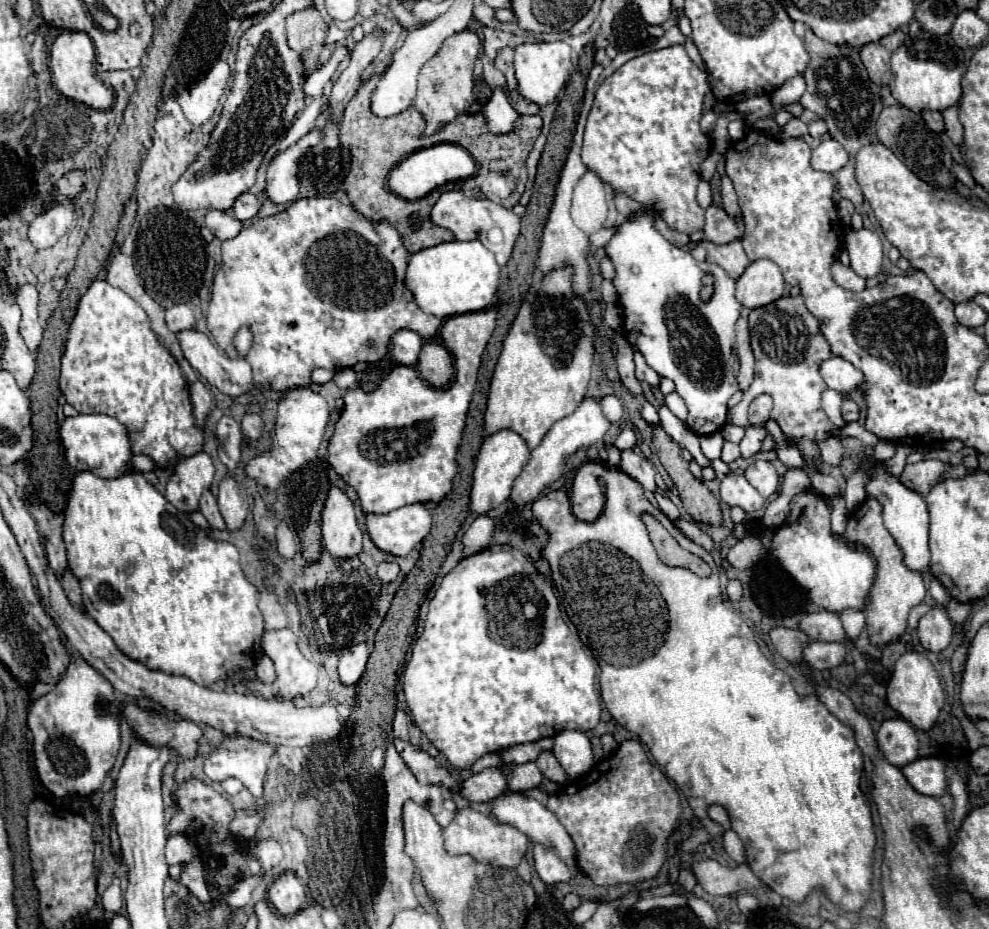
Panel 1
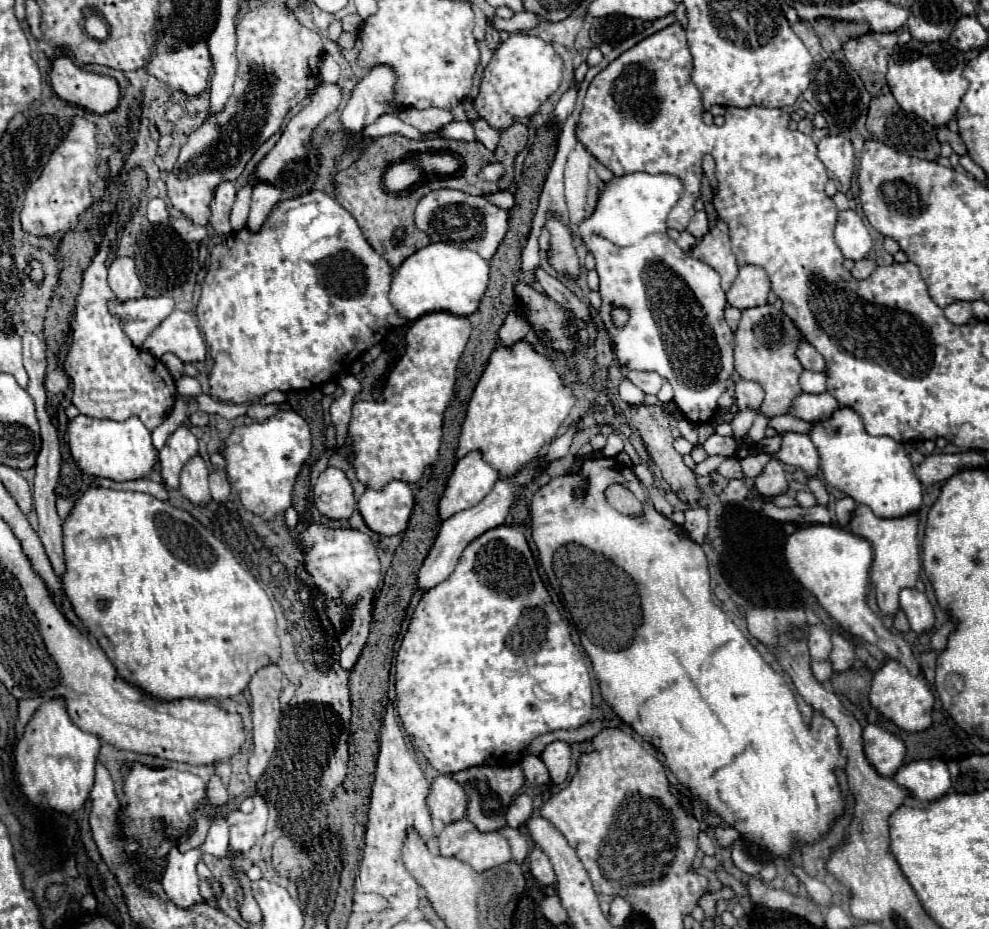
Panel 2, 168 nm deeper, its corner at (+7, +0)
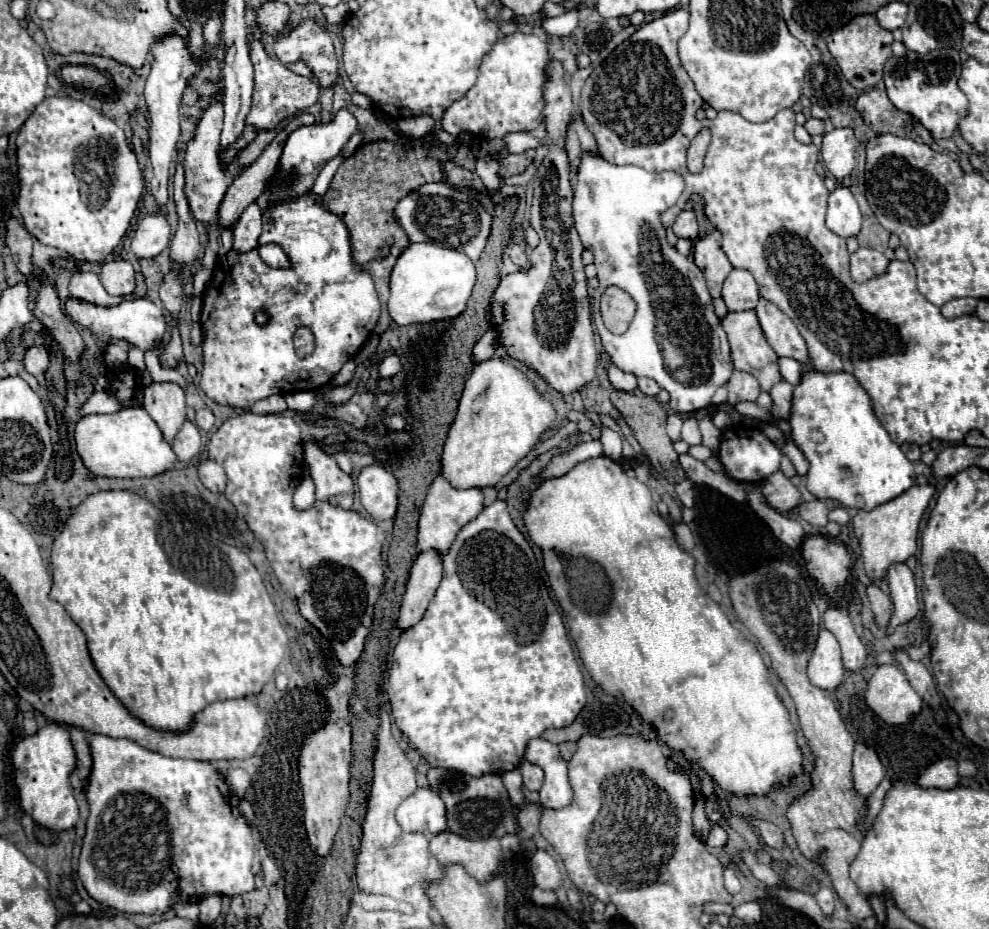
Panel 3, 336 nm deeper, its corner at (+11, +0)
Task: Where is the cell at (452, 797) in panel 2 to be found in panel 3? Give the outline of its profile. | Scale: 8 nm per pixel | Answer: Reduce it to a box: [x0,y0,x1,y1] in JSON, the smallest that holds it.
[396,787,446,835]

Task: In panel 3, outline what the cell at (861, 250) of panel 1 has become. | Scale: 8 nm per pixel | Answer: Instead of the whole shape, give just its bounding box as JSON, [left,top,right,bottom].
[826,185,862,237]

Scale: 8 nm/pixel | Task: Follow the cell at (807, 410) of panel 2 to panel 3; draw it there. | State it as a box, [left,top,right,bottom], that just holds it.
[770,381,792,419]

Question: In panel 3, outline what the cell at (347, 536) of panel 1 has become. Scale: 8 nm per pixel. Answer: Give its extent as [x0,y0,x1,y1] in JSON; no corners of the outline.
[304,439,354,509]

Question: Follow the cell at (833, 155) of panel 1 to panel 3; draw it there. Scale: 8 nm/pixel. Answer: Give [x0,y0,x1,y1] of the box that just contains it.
[822,127,858,181]

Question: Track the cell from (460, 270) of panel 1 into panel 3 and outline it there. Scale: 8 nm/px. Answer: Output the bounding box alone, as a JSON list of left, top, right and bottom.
[388,243,476,325]

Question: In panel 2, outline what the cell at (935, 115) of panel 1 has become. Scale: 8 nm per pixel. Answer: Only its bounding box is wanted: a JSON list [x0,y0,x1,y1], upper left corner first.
[936,127,966,155]

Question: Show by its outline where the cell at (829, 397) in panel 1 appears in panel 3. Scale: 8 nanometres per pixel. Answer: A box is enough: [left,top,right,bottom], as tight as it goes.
[778,357,802,385]

